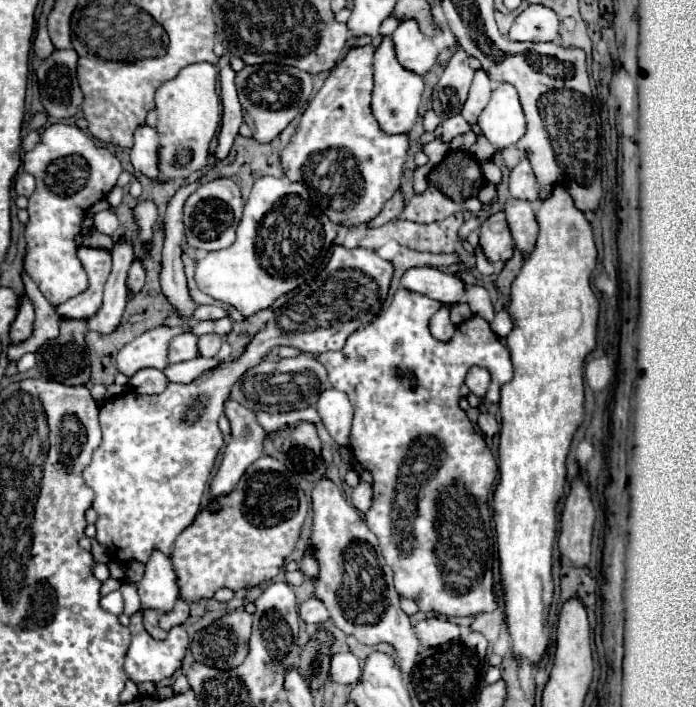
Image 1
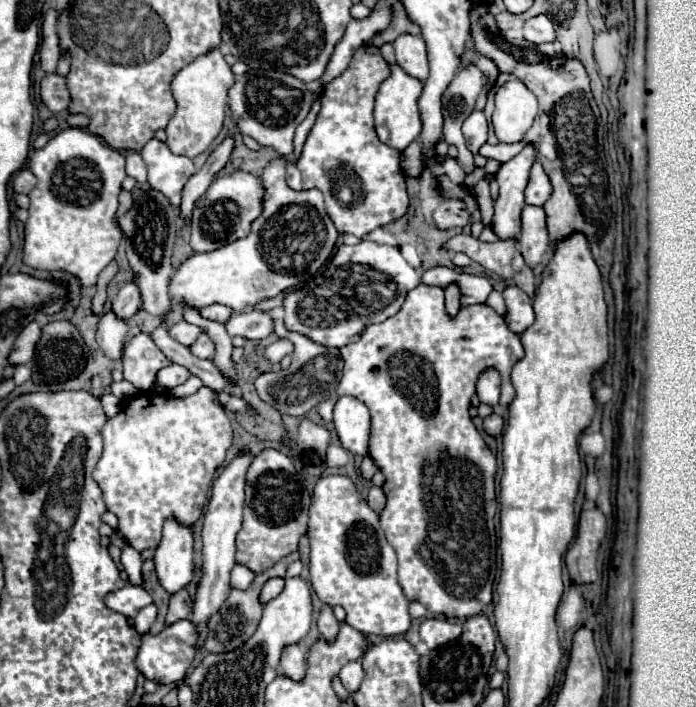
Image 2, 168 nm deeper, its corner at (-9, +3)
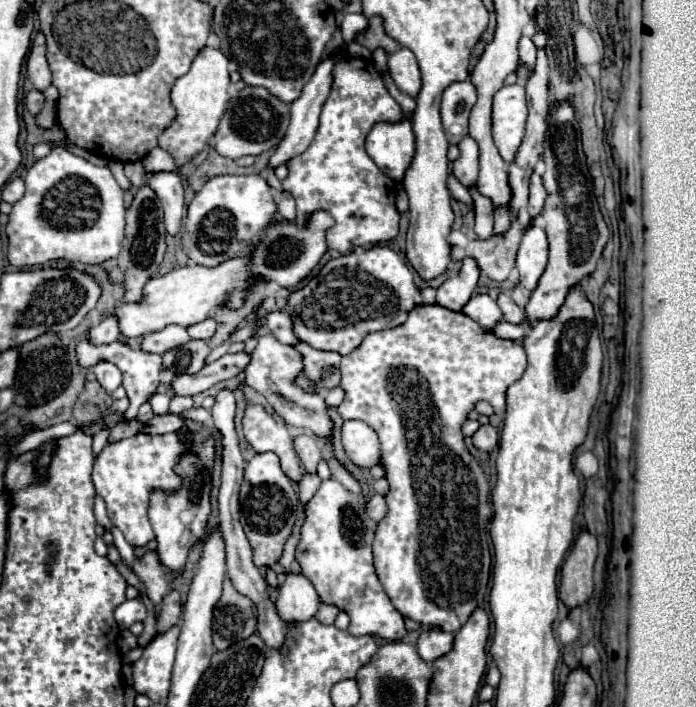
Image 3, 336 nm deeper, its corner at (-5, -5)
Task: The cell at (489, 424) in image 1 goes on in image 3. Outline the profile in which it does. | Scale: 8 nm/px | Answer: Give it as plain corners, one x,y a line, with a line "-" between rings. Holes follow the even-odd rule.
492,424
480,426
478,432
472,436
472,442
474,442
476,448
486,450
486,452
492,452
498,446
498,430

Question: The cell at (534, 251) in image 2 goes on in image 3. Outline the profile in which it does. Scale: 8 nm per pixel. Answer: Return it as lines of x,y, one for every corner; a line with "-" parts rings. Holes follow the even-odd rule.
532,224
522,236
518,256
516,256
516,268
520,272
520,284
528,292
532,292
536,288
536,282
542,276
546,264
548,264
546,232
538,224

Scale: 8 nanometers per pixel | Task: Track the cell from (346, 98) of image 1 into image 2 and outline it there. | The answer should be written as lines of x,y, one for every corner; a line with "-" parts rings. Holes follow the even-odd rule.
372,44
358,48
352,56
350,66
326,86
326,92
320,100
318,118
304,142
302,156
296,160
296,166
302,172
304,190
318,188
324,194
328,216
340,234
352,234
352,236
362,238
368,232
402,218
408,208
406,176
400,168
402,154
398,150
382,144
374,130
374,118
372,118
374,96
376,96
382,80
386,80
386,76
390,76
390,66
382,58
380,50

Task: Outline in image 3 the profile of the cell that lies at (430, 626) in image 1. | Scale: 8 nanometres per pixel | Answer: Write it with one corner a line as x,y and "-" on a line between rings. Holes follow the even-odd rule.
428,628
428,630
422,630
422,634
418,638
418,654
422,656
422,660
426,660
430,664
438,656
444,656
446,652
450,652
452,644
454,644
452,632

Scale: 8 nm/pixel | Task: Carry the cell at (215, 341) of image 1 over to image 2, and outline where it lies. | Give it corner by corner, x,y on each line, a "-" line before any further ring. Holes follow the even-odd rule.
202,332
202,334
198,336
198,340
190,346
190,352
192,352
194,356
202,358
202,360
210,360
210,358
214,356
214,342

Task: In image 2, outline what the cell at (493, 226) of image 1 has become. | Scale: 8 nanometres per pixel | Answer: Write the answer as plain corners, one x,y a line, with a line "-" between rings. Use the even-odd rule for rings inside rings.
526,144
516,158
502,164
500,170
496,172
500,192
494,202
492,228
502,240
520,236
520,212
526,206
524,188
528,184
534,160
536,148
532,144

